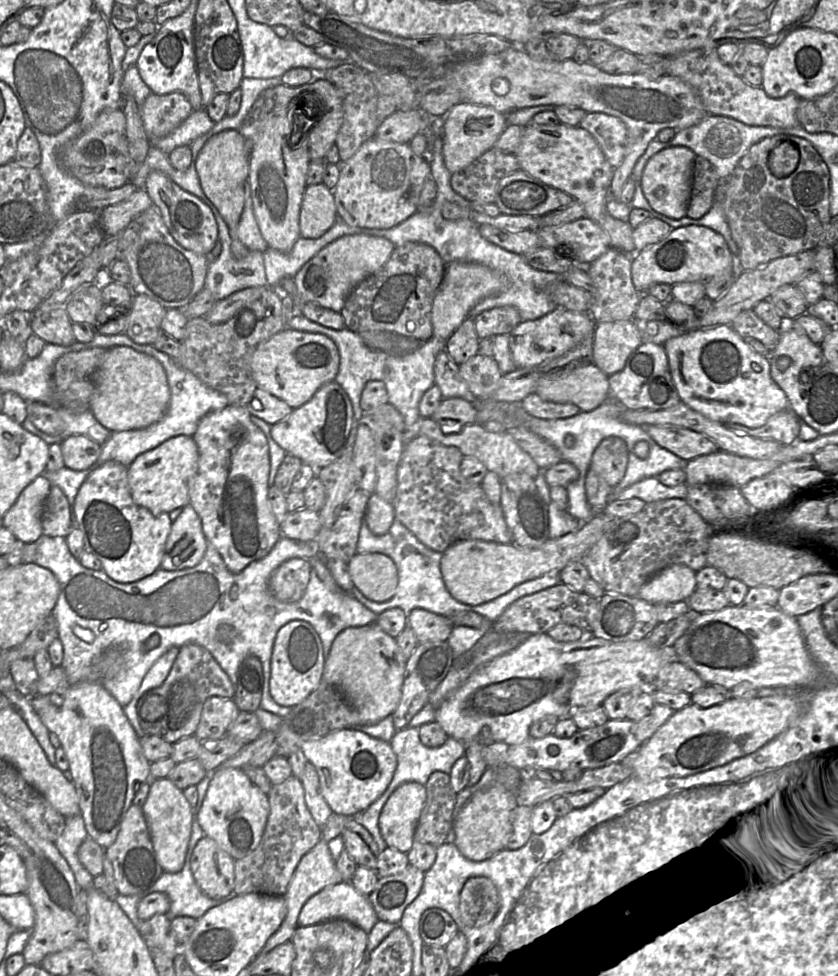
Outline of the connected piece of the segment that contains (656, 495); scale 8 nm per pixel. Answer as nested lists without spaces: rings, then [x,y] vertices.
[[[648,477],[632,484],[618,495],[612,496],[611,501],[630,498],[639,498],[646,503],[672,498],[686,500],[687,493],[688,485],[685,483],[669,487],[662,484],[658,477]]]

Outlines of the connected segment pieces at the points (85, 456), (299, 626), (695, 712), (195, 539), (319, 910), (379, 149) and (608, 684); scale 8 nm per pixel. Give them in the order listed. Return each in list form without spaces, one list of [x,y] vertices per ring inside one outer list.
[[[72,435],[61,443],[64,464],[75,471],[86,470],[101,454],[101,445],[85,435]]]
[[[293,620],[281,627],[275,637],[271,655],[270,695],[280,706],[293,707],[302,702],[322,679],[326,657],[320,637],[304,620]]]
[[[788,696],[756,697],[750,700],[731,698],[708,708],[691,703],[675,711],[644,744],[620,763],[631,768],[633,776],[642,780],[689,776],[725,765],[757,751],[788,729],[800,713],[801,704],[795,698]]]
[[[188,504],[172,523],[161,568],[167,571],[192,568],[201,562],[207,546],[201,518],[192,505]]]
[[[351,882],[328,886],[307,900],[298,916],[298,926],[344,919],[367,934],[379,921],[369,897],[357,891]]]
[[[373,137],[340,165],[340,175],[333,189],[338,219],[349,226],[369,229],[392,228],[417,211],[425,180],[431,176],[430,163],[417,156],[409,143],[396,143]]]
[[[537,633],[530,635],[517,648],[496,657],[490,662],[476,669],[469,678],[454,692],[452,692],[435,709],[435,720],[449,737],[462,741],[465,744],[478,742],[479,735],[483,729],[489,729],[490,735],[496,743],[506,743],[508,745],[518,745],[530,737],[530,726],[540,718],[547,715],[558,717],[570,716],[575,710],[593,708],[602,705],[603,701],[612,693],[620,690],[653,690],[655,679],[660,669],[668,663],[676,661],[676,653],[672,647],[657,648],[649,645],[646,638],[636,641],[612,642],[593,635],[587,635],[577,641],[561,642],[555,641],[547,633]]]

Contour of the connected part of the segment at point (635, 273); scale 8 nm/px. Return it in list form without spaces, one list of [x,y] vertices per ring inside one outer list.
[[[687,225],[672,229],[658,243],[647,245],[633,255],[631,277],[636,290],[647,293],[654,284],[706,281],[714,276],[738,276],[738,263],[723,236],[706,226]]]

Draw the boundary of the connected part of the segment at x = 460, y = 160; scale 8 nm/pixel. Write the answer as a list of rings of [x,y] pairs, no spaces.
[[[469,102],[454,105],[445,115],[442,155],[445,167],[451,174],[468,166],[493,147],[508,125],[505,114],[497,112],[490,106]]]

